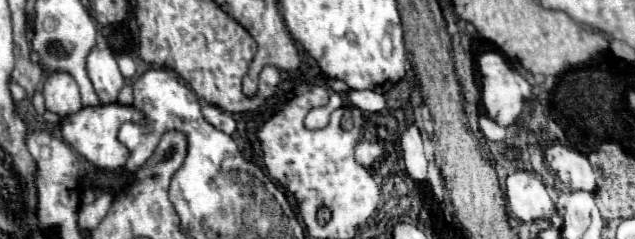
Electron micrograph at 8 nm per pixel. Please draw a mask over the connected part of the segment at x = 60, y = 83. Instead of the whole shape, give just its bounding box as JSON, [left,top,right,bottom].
[42,70,82,116]

